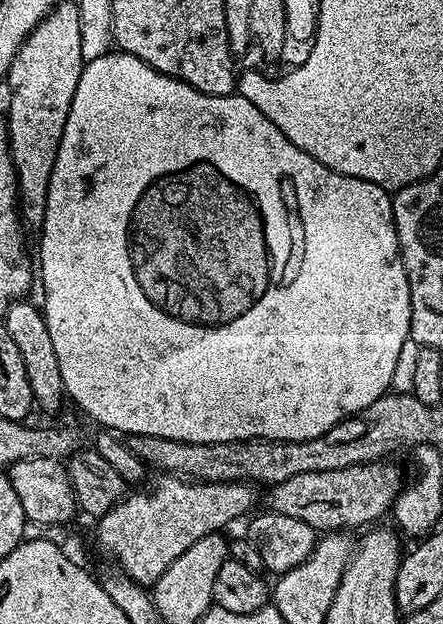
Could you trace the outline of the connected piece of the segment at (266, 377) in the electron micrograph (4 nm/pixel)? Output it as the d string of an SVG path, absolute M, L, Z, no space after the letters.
M112 51L97 59L86 62L77 83L77 95L69 107L69 119L65 119L65 131L61 135L61 147L57 151L57 163L49 179L49 191L45 203L43 227L38 234L39 257L37 253L37 273L43 276L43 318L49 327L49 339L53 339L53 351L57 351L57 363L61 367L61 379L66 396L71 397L107 431L119 435L157 435L161 439L177 439L185 443L225 443L237 439L273 439L274 441L304 441L325 435L336 423L345 417L359 413L369 407L391 389L393 367L397 367L397 355L411 336L411 304L409 303L409 279L401 259L397 243L397 231L393 223L392 194L377 183L341 175L325 167L313 155L301 151L271 122L249 99L240 97L238 92L229 95L209 95L197 91L189 83L176 77L165 75L149 63L122 51Z

